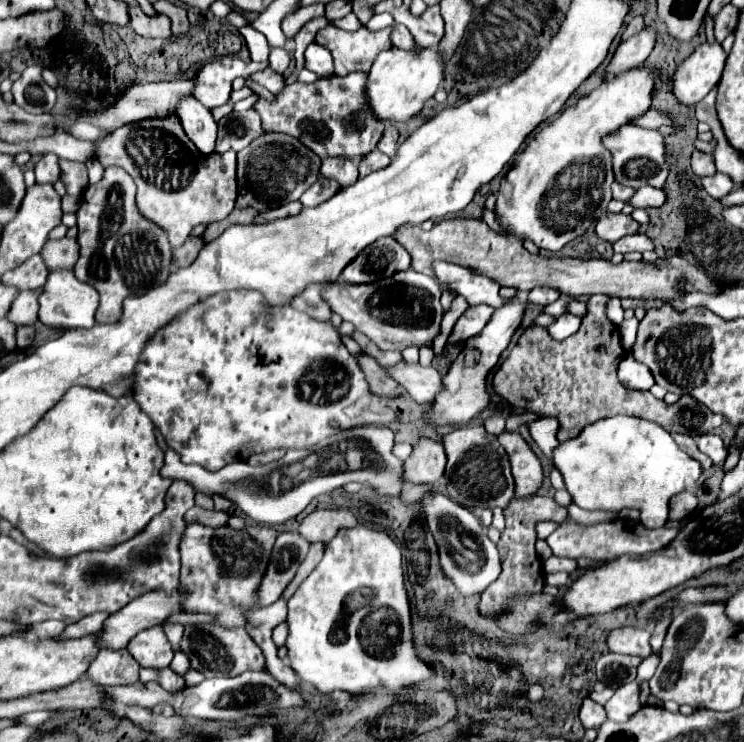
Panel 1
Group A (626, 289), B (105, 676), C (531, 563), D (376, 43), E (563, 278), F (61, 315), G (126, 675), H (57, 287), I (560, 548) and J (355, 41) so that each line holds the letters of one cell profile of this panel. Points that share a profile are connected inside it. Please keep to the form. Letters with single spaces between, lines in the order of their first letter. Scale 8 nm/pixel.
A E
B G
C
D J
F H
I

